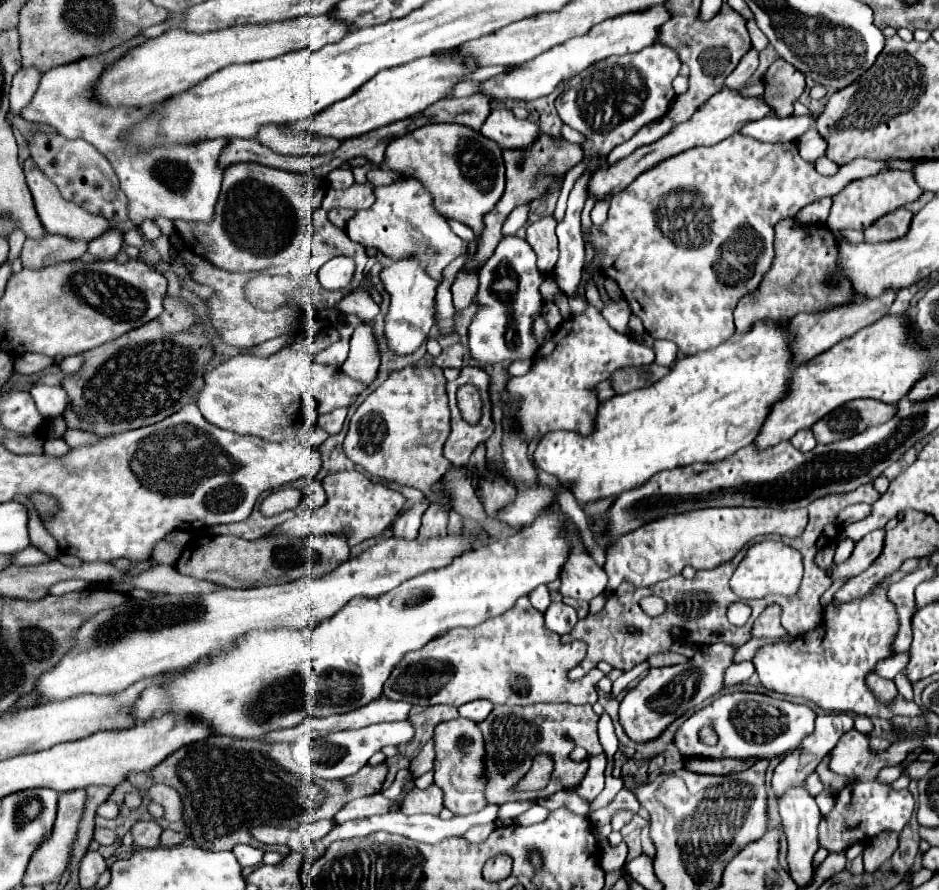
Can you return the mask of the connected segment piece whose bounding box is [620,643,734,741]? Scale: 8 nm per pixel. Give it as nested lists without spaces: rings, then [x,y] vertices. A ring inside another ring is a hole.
[[[724,643],[698,647],[694,659],[686,665],[650,669],[636,687],[628,689],[620,703],[620,725],[634,741],[648,741],[658,737],[676,717],[700,707],[708,697],[724,687],[724,669],[732,665],[734,647]]]

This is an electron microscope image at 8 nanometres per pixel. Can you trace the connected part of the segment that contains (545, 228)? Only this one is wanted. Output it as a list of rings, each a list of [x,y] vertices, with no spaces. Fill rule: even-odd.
[[[544,215],[540,221],[528,225],[526,235],[538,257],[538,269],[546,277],[554,277],[554,265],[558,261],[558,237],[554,229],[556,229],[554,215]]]

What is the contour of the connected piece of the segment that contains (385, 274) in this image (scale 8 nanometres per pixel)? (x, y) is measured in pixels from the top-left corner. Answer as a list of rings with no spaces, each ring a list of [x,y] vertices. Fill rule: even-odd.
[[[416,259],[396,261],[380,271],[384,291],[390,295],[390,307],[384,317],[384,345],[392,355],[412,355],[430,337],[434,325],[436,281],[424,273],[424,265]]]

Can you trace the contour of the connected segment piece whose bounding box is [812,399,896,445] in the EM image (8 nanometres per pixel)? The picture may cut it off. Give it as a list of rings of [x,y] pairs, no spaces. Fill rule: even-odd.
[[[854,399],[822,417],[814,427],[814,439],[822,445],[848,437],[848,433],[860,433],[870,425],[880,425],[896,413],[896,405],[888,405],[876,399]]]

